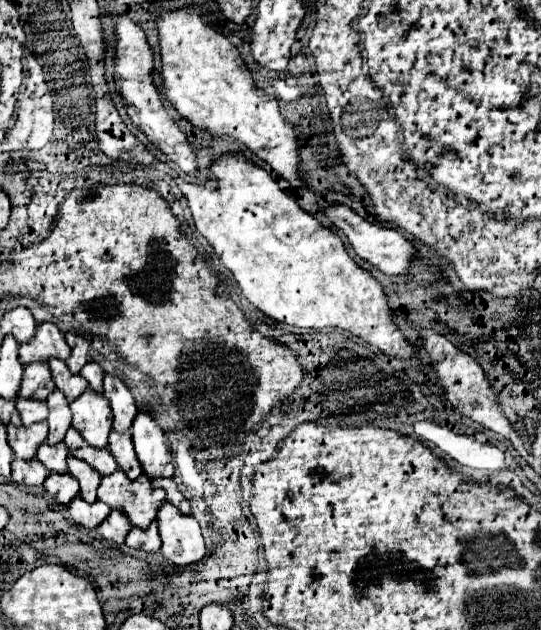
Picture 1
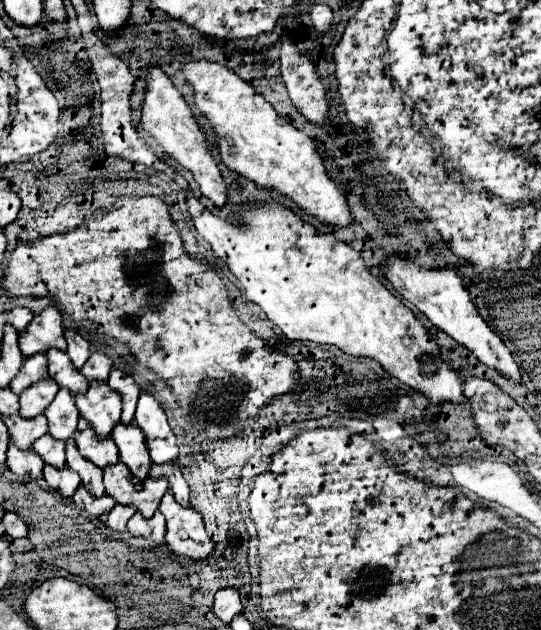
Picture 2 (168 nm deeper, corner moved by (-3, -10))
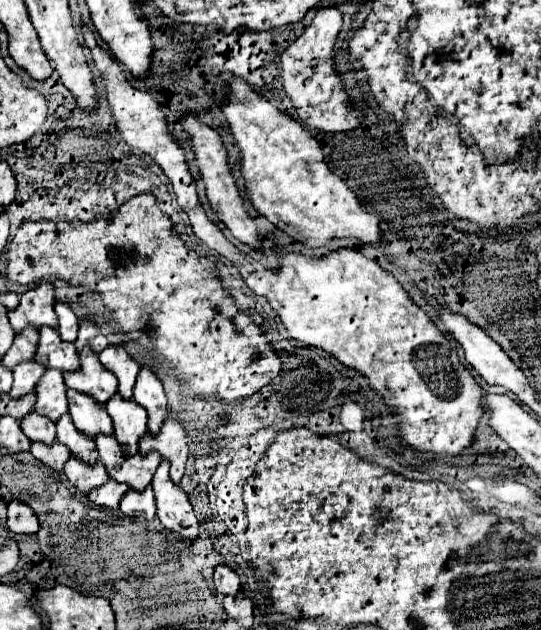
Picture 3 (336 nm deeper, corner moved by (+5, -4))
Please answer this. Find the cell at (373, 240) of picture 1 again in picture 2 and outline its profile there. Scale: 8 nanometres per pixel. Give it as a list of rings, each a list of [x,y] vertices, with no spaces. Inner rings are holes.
[[[391,256],[381,264],[387,280],[393,284],[393,288],[411,304],[415,304],[439,330],[449,334],[453,340],[469,348],[479,362],[485,366],[497,370],[501,376],[513,380],[515,384],[521,384],[519,366],[515,364],[509,348],[503,344],[503,340],[491,332],[487,322],[479,316],[475,304],[469,298],[469,292],[463,288],[461,278],[455,274],[455,270],[427,270],[415,264],[413,260]]]

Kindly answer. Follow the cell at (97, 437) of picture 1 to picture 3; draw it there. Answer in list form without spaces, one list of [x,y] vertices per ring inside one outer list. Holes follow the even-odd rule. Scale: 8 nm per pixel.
[[[85,348],[81,354],[81,368],[69,374],[63,374],[65,386],[73,388],[81,394],[91,396],[99,406],[105,406],[107,400],[117,394],[117,378],[109,374],[101,362],[97,362],[97,354]]]

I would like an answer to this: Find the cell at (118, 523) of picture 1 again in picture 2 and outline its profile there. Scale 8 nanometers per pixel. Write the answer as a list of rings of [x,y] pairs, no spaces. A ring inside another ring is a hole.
[[[115,504],[105,516],[103,516],[103,524],[107,526],[109,532],[121,532],[127,526],[127,520],[135,514],[135,508],[123,506],[123,504]]]

